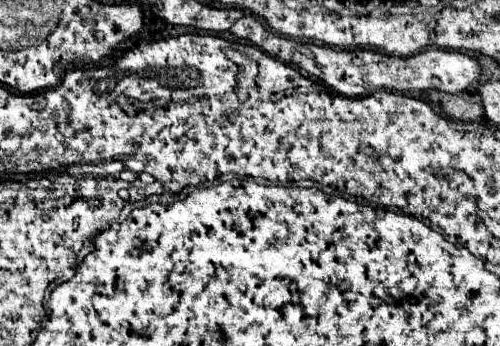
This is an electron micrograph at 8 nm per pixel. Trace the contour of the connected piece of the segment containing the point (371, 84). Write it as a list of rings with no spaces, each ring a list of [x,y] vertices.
[[[242,16],[232,24],[232,34],[240,36],[244,40],[250,40],[254,46],[264,50],[270,56],[276,56],[278,60],[292,64],[310,76],[316,76],[324,80],[328,86],[332,86],[338,94],[342,96],[368,96],[372,90],[388,88],[388,90],[428,90],[432,88],[434,80],[434,90],[450,92],[450,94],[460,94],[468,88],[472,88],[476,82],[482,80],[480,74],[480,64],[462,54],[462,52],[448,52],[448,50],[422,50],[418,54],[412,54],[408,58],[400,56],[390,56],[374,50],[336,50],[328,46],[318,46],[318,44],[300,44],[290,38],[278,36],[270,30],[266,30],[260,22],[256,22],[252,16]]]

